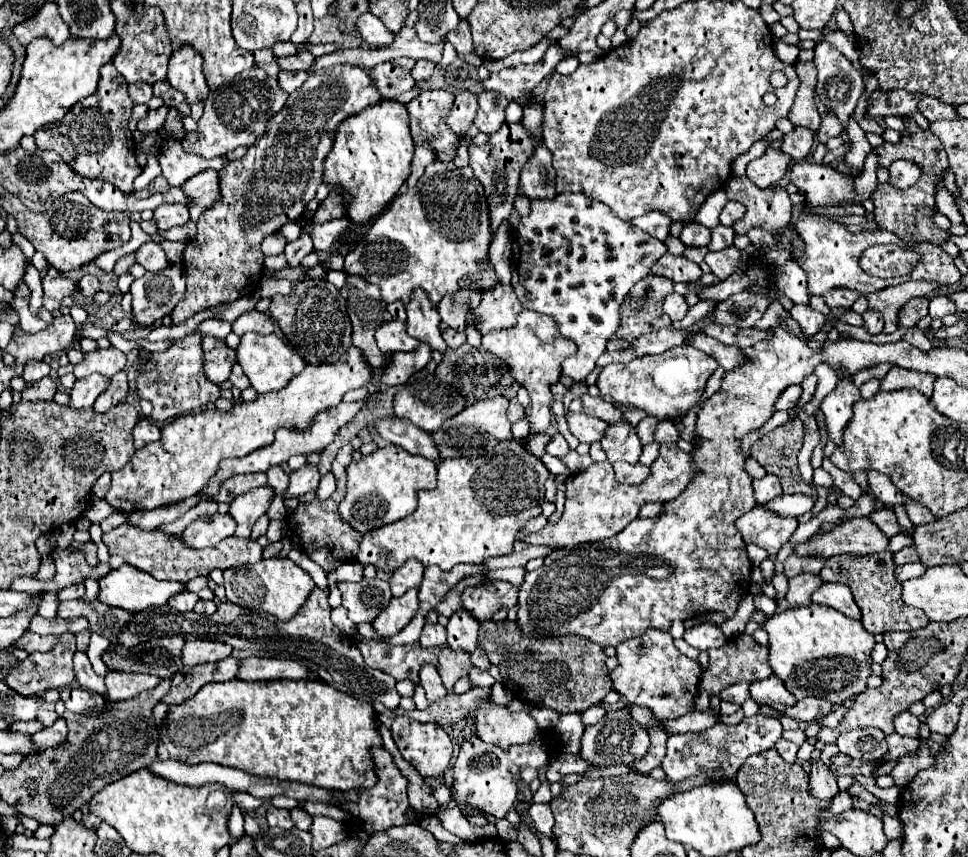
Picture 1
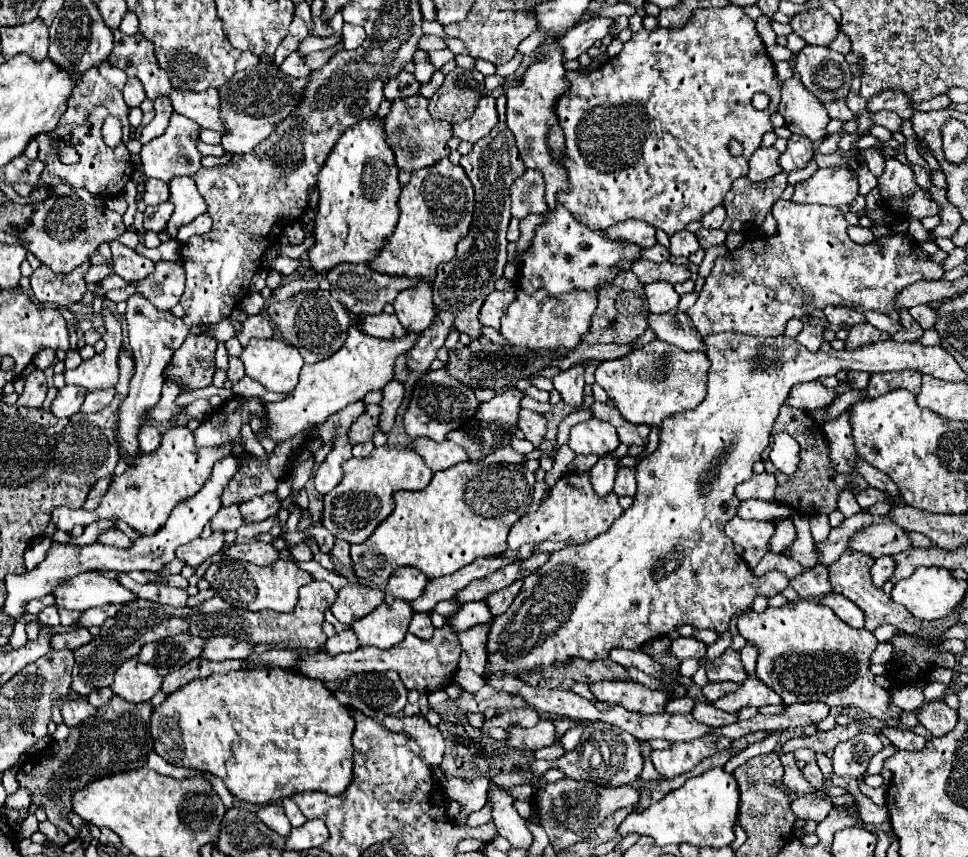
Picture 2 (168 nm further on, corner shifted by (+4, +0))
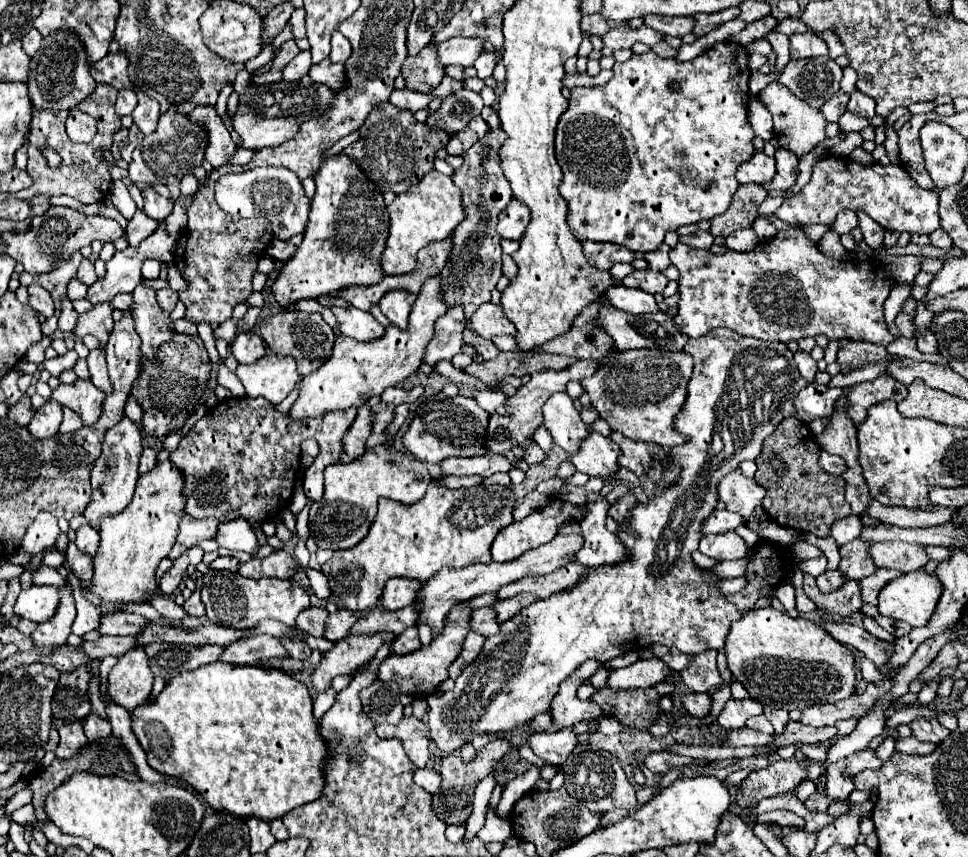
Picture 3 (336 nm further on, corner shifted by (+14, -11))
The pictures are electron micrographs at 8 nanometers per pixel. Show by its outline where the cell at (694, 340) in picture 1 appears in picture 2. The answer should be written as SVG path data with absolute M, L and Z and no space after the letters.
M668 311L662 315L650 315L650 329L658 335L660 341L676 345L684 351L706 351L706 345L696 333L696 327L690 325L690 317L682 311Z

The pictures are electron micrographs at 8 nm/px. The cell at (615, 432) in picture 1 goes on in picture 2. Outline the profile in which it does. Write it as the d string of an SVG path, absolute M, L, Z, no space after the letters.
M606 453L598 459L598 463L590 469L590 477L592 477L592 485L596 489L596 493L604 495L610 493L614 487L614 475L618 469L620 459L614 457L614 453Z

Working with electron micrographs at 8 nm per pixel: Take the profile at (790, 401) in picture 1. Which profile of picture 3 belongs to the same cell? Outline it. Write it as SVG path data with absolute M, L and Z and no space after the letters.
M808 384L804 390L798 392L794 404L798 408L798 418L806 424L814 418L826 418L834 412L836 400L842 396L842 388L822 386L822 384Z

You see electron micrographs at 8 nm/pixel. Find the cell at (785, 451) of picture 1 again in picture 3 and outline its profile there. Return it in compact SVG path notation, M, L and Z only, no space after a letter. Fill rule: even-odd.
M794 418L782 420L782 424L778 424L778 428L764 440L762 456L756 460L758 472L754 480L766 488L762 508L772 522L798 532L810 532L818 538L828 538L832 524L850 516L850 510L844 500L844 480L824 472L818 464L818 456L820 450L808 424ZM772 458L778 458L784 468L776 470L772 466Z

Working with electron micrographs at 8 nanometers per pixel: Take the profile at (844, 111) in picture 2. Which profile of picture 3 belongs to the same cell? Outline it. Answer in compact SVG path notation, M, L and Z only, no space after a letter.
M836 92L830 100L826 100L826 104L820 108L822 110L822 114L824 114L824 118L828 120L828 122L838 122L838 118L844 114L844 110L846 110L846 104L848 104L848 100L850 100L850 96L846 94L846 92Z

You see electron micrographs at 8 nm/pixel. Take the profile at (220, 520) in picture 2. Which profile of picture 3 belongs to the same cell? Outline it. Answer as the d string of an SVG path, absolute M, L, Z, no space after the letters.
M184 516L178 528L178 544L184 544L186 548L198 544L200 540L206 538L214 538L214 532L218 532L218 520L214 518L206 518L206 520L194 520L190 516Z

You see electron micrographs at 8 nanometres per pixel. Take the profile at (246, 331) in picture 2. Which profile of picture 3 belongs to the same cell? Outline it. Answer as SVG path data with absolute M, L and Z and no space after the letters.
M240 332L230 344L230 352L240 364L252 364L266 354L264 340L254 332Z

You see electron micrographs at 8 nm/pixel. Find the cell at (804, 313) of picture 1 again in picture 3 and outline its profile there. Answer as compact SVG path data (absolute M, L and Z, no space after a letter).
M798 350L798 352L794 354L794 360L796 360L796 364L798 364L800 374L802 374L808 382L814 382L814 376L816 376L816 372L818 372L818 366L816 366L816 362L812 360L812 356L810 356L808 352Z

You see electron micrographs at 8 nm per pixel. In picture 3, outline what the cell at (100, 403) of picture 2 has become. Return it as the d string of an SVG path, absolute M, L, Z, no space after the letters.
M62 408L62 424L60 424L60 434L68 434L74 432L78 428L82 428L82 420L78 420L78 416L74 416L74 412L70 412L70 408Z

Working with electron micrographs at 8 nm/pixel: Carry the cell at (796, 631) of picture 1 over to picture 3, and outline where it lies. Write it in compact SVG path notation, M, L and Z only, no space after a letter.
M772 606L744 612L726 636L724 652L736 682L748 690L752 700L772 708L796 710L834 704L856 692L856 660L852 652L836 642L820 624L802 616L790 618Z

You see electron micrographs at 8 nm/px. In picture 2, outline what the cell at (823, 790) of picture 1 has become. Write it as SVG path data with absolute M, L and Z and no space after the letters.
M816 789L816 793L806 793L806 795L796 797L790 807L798 819L822 821L834 807L834 799L828 793L824 793L822 789Z

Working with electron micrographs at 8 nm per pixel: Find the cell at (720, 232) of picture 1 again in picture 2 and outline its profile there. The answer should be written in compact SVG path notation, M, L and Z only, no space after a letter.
M700 229L696 233L698 237L698 243L702 249L708 249L708 247L714 247L714 245L724 245L726 241L726 233L722 229Z

